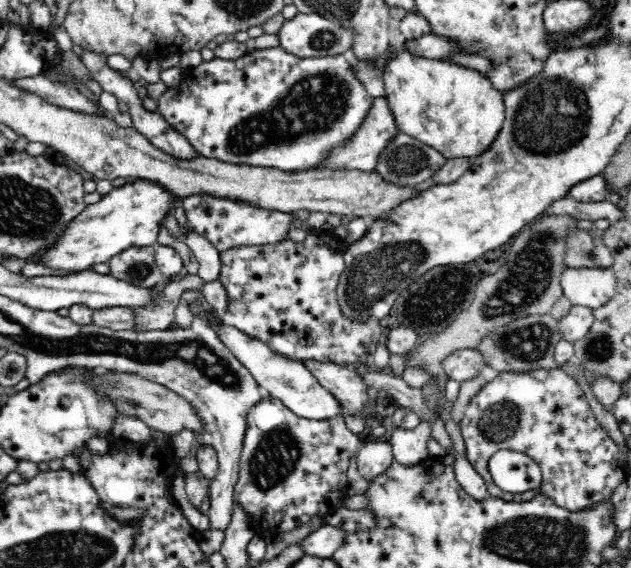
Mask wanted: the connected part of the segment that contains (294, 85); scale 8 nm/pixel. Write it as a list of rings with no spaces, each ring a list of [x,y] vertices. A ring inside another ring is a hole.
[[[282,47],[267,49],[255,49],[247,51],[244,56],[236,60],[222,60],[214,57],[210,62],[202,61],[198,66],[183,70],[180,85],[168,87],[166,91],[157,99],[157,110],[162,118],[170,123],[176,131],[184,135],[195,151],[206,158],[216,158],[222,162],[235,165],[250,165],[275,168],[284,172],[296,172],[316,168],[317,164],[325,159],[330,153],[331,148],[347,141],[358,130],[363,123],[368,109],[372,106],[374,98],[368,94],[364,85],[356,78],[351,69],[351,65],[346,61],[342,54],[334,56],[310,56],[302,58],[286,52]]]

